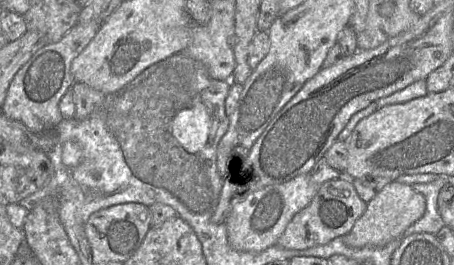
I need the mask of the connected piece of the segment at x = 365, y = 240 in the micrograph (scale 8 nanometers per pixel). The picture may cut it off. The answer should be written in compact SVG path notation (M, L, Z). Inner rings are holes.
M396 180L385 185L370 202L362 216L355 222L349 233L343 235L344 243L351 248L382 247L400 237L426 210L425 197L412 189L409 184Z

